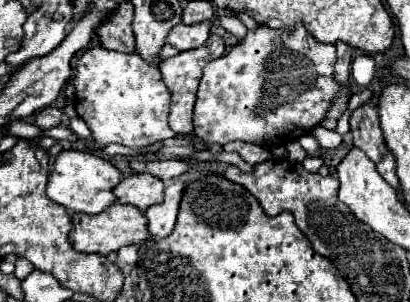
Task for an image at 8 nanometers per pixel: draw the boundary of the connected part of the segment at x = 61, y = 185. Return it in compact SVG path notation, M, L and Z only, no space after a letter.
M66 150L56 158L54 172L48 178L46 194L56 204L62 204L70 214L98 214L104 212L108 206L116 204L116 196L112 190L120 180L122 174L112 162L90 152Z

